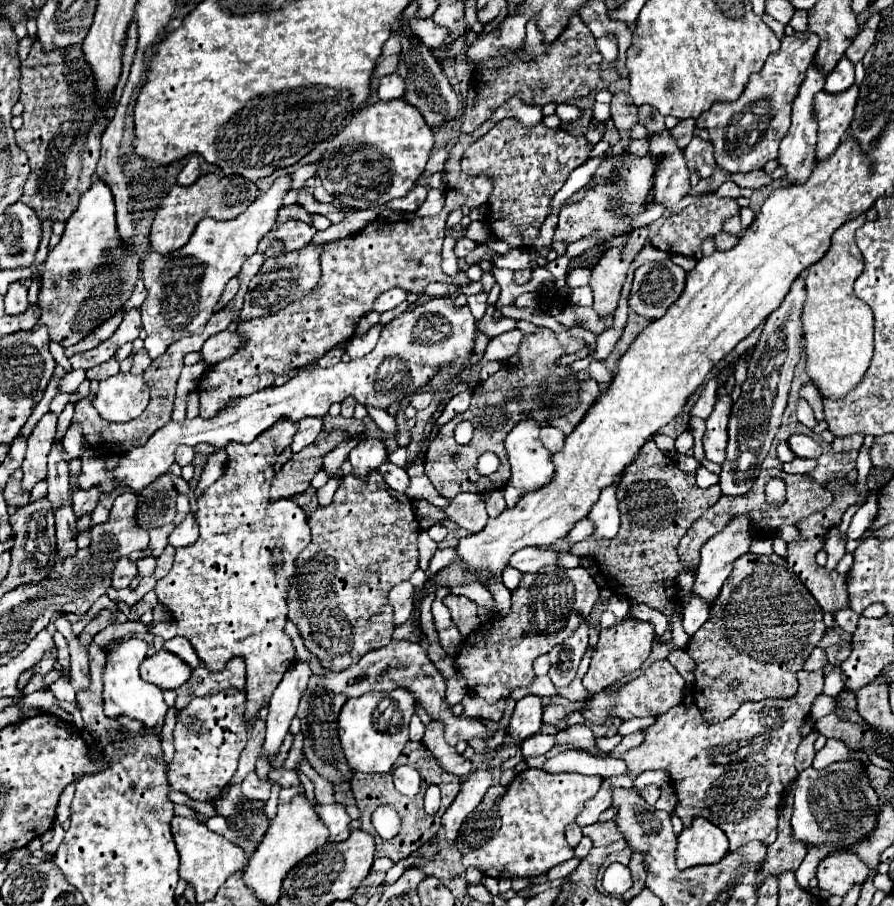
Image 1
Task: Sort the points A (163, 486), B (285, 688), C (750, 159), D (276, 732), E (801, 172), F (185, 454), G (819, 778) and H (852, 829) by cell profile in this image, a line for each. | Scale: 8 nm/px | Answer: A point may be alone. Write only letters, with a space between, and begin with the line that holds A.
A
B D
C
E
F
G H

